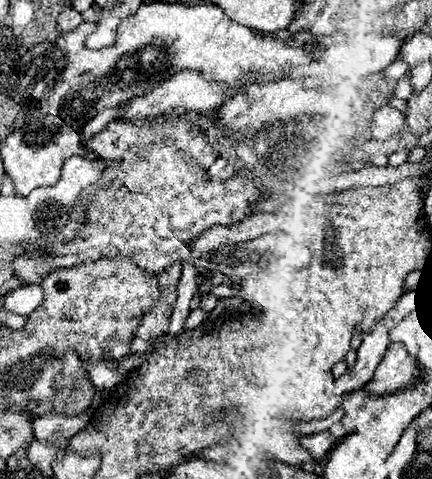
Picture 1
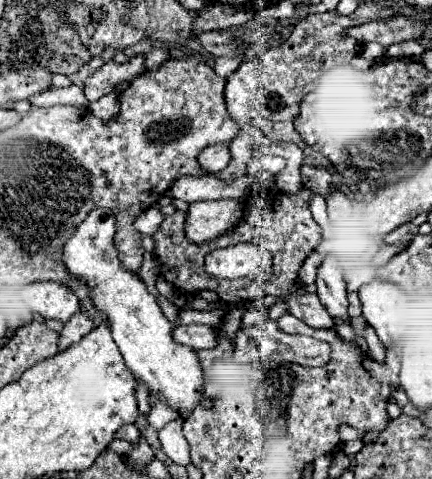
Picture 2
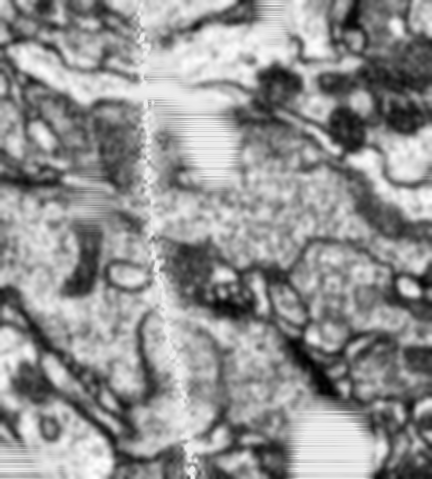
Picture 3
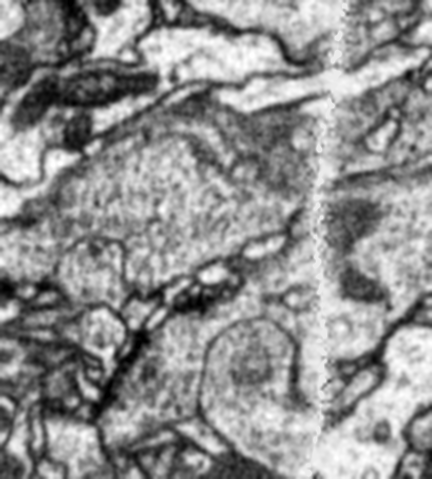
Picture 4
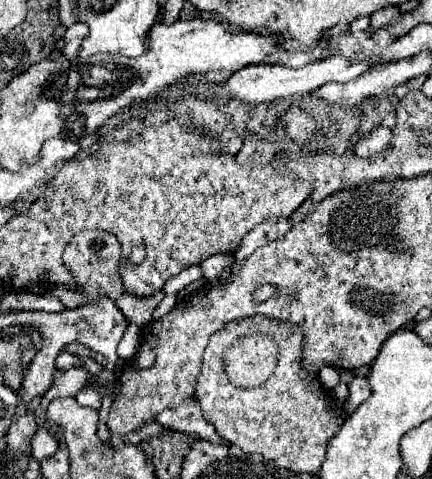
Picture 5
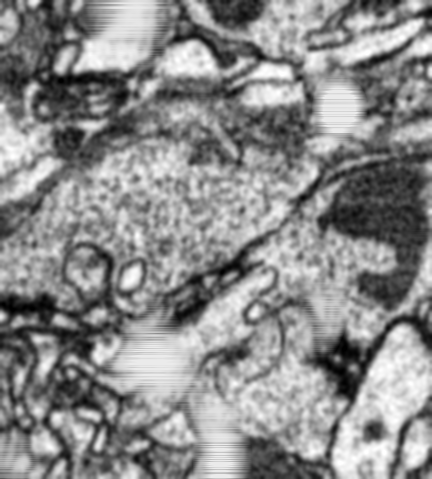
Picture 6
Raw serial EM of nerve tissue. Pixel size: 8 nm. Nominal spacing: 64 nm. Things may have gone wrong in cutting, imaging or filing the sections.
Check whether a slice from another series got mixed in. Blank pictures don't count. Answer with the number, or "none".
2

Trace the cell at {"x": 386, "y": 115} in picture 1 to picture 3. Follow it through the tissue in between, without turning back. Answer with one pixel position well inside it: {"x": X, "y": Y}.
{"x": 39, "y": 134}

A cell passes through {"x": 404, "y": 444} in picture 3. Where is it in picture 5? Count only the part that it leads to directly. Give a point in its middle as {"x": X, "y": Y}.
{"x": 56, "y": 469}

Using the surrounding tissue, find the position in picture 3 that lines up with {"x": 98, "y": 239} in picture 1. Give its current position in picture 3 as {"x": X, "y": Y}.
{"x": 341, "y": 226}

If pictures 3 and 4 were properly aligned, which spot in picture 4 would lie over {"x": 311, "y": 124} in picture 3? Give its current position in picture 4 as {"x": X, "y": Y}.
{"x": 119, "y": 124}

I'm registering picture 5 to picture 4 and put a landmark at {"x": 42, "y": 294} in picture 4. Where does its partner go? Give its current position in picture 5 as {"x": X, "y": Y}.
{"x": 43, "y": 285}

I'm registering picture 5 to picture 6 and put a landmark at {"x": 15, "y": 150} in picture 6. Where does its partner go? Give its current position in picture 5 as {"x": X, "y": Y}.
{"x": 18, "y": 135}

